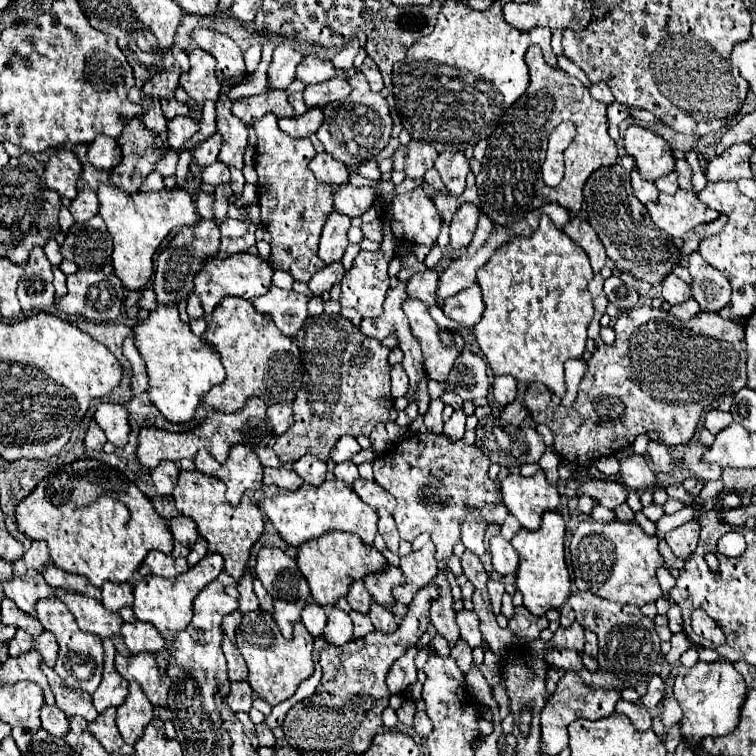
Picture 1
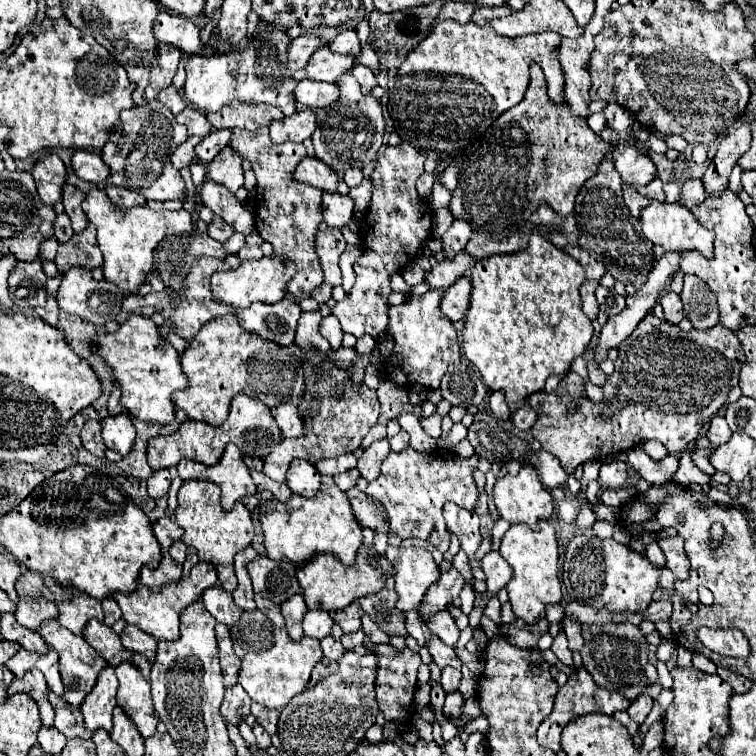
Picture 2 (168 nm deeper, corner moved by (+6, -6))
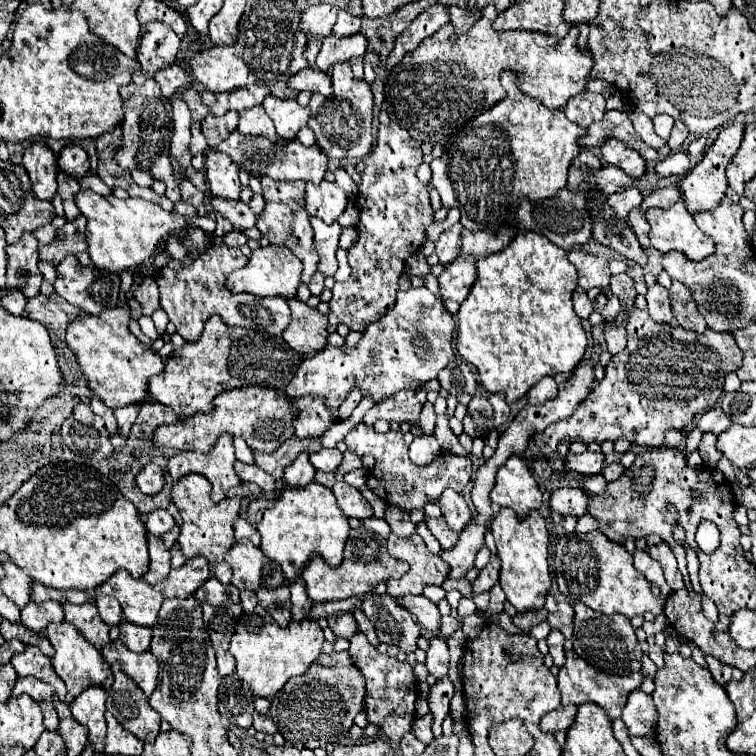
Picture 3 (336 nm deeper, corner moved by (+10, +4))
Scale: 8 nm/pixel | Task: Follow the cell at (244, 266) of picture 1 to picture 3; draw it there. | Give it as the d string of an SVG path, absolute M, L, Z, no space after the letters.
M269 245L269 247L259 247L251 253L249 263L241 269L235 269L229 279L227 279L227 289L235 295L235 293L253 293L253 295L281 295L281 297L295 297L297 287L299 287L299 279L301 279L301 261L293 255L291 249L287 247L279 247L279 245Z

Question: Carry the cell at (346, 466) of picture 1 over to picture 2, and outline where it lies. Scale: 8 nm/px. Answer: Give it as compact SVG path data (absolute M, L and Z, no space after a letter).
M351 469L351 471L347 471L347 473L339 473L339 475L335 475L333 479L335 479L335 483L337 483L337 487L339 487L341 491L347 491L347 489L355 487L355 483L357 483L359 477L361 477L359 471L357 471L357 469Z

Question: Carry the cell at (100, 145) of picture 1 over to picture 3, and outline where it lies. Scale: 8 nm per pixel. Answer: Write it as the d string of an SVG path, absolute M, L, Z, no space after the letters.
M67 145L59 155L57 163L59 163L59 169L63 165L63 171L75 179L81 179L89 173L89 157L81 145Z

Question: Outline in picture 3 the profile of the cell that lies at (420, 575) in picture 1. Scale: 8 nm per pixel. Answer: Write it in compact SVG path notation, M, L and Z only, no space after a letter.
M391 533L387 537L387 551L391 557L401 559L409 565L409 571L401 579L387 581L387 591L393 597L419 595L425 585L443 585L443 581L447 579L445 573L449 565L445 565L439 555L433 555L419 535L399 539Z

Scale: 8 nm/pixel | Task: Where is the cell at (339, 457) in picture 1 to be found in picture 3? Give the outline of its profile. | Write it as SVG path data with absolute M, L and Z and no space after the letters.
M321 449L319 453L311 455L311 463L315 469L321 471L335 471L343 459L343 453L339 449Z

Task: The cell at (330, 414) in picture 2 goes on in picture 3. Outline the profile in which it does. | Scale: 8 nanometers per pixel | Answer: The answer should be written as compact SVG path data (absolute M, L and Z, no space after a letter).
M291 437L289 441L285 441L279 449L275 449L273 453L257 453L255 455L255 463L267 471L273 479L281 479L283 477L283 469L287 465L293 463L293 459L299 455L299 453L317 453L321 451L323 445L319 443L317 437L309 437L309 439L299 439L299 437Z

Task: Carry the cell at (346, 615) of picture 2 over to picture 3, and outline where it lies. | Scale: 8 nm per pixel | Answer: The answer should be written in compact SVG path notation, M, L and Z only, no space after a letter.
M341 613L341 615L333 615L327 619L329 621L329 627L333 629L333 633L337 637L345 637L345 639L351 639L353 633L357 631L357 623L353 619L353 613Z

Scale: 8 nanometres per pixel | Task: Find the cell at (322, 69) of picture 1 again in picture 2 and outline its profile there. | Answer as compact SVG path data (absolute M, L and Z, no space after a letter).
M323 47L311 57L311 61L307 63L305 71L307 71L309 79L335 83L343 73L351 71L353 65L355 65L355 57L337 55L337 53L331 53L327 47Z

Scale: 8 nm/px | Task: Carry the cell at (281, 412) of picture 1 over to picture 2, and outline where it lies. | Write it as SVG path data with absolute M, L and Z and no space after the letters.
M283 403L275 409L275 421L283 433L283 437L301 437L305 433L305 423L295 403Z

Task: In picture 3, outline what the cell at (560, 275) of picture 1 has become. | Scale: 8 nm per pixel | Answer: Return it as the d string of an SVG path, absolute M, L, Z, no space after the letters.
M533 231L519 233L501 253L477 261L477 279L461 303L457 313L455 349L479 371L479 383L489 393L505 393L505 401L513 403L543 377L559 371L573 371L587 351L587 333L573 309L571 295L577 287L577 269L569 265L567 253Z

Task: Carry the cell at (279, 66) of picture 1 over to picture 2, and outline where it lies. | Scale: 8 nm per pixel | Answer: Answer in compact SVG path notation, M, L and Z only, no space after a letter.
M301 35L297 39L291 41L289 45L289 69L291 71L299 71L305 67L305 63L309 63L311 55L325 47L327 43L323 43L317 35Z

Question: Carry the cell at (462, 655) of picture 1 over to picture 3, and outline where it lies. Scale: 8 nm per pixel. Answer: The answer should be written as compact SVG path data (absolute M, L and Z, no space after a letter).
M441 677L431 689L429 689L429 709L435 717L433 721L433 733L435 737L441 735L441 721L445 719L445 715L449 713L449 701L453 697L455 689L453 689L453 683L449 677Z

